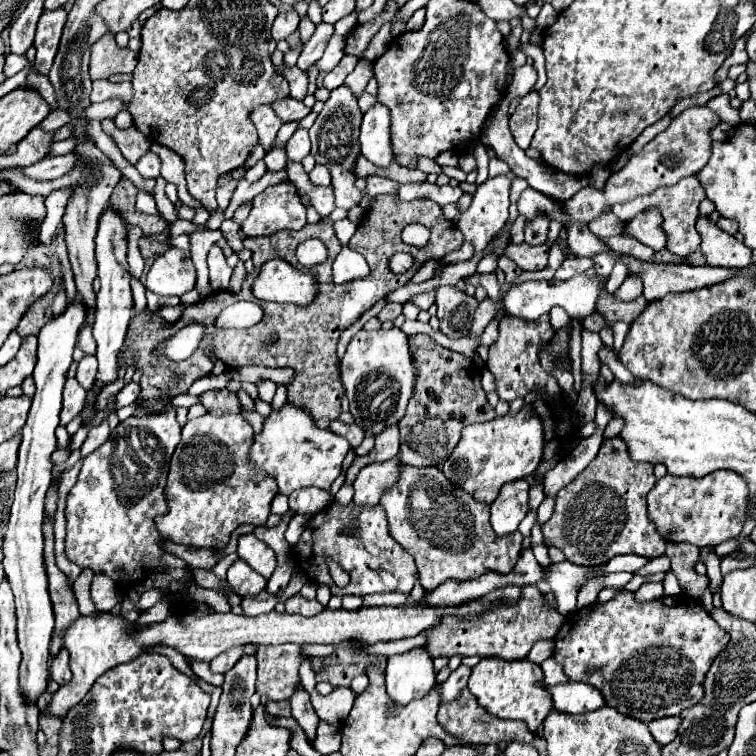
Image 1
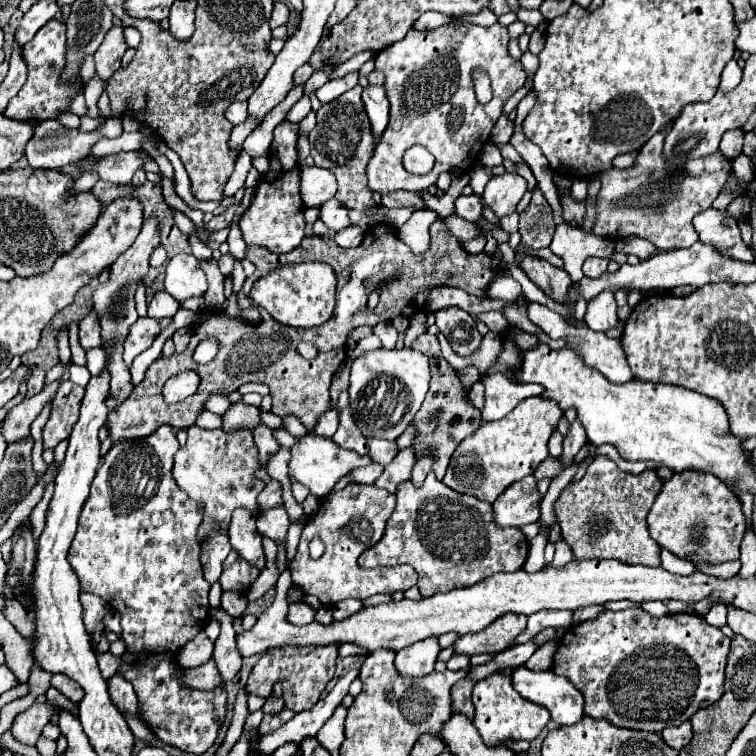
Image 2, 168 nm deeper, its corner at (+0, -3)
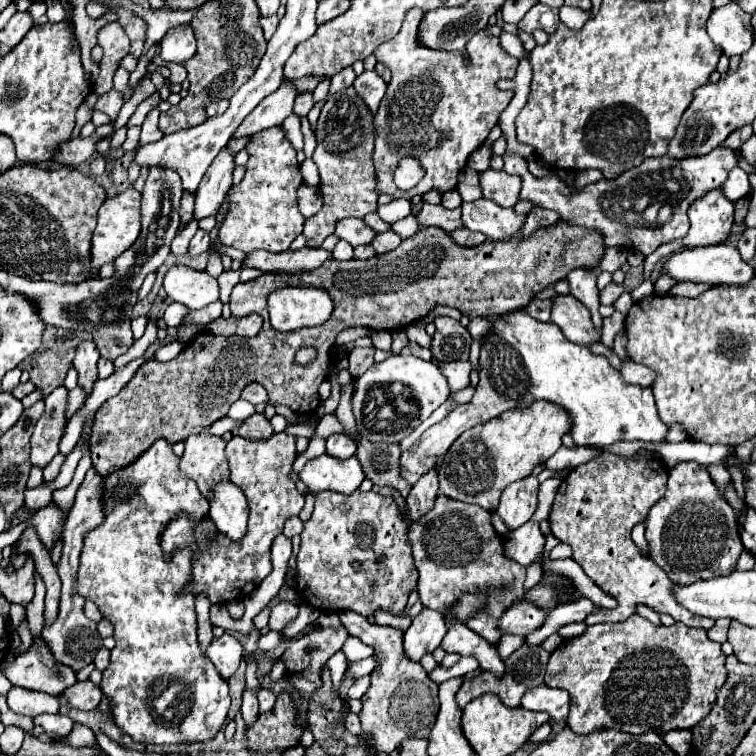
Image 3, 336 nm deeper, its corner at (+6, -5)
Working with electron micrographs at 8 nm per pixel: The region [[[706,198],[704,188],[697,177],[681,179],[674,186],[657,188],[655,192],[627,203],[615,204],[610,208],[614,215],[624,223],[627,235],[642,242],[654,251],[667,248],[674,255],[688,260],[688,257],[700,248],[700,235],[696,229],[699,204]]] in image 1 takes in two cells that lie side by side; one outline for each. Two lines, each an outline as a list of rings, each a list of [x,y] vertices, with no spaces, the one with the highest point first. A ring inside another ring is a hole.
[[[694,175],[681,179],[678,184],[674,186],[657,188],[657,190],[650,195],[642,196],[627,203],[615,204],[615,206],[610,209],[614,212],[616,217],[620,218],[620,221],[626,223],[634,218],[636,214],[644,212],[644,210],[647,210],[648,208],[659,208],[659,211],[661,211],[663,216],[662,227],[667,233],[667,250],[674,255],[679,256],[679,258],[688,260],[688,257],[691,256],[697,248],[700,248],[701,239],[696,229],[696,223],[698,217],[700,217],[698,211],[699,204],[705,198],[706,194],[704,188],[701,187],[699,180],[697,180],[697,177]]]
[[[648,208],[636,214],[634,218],[624,223],[627,235],[642,242],[654,251],[661,250],[667,245],[667,233],[663,227],[663,216],[659,208]]]

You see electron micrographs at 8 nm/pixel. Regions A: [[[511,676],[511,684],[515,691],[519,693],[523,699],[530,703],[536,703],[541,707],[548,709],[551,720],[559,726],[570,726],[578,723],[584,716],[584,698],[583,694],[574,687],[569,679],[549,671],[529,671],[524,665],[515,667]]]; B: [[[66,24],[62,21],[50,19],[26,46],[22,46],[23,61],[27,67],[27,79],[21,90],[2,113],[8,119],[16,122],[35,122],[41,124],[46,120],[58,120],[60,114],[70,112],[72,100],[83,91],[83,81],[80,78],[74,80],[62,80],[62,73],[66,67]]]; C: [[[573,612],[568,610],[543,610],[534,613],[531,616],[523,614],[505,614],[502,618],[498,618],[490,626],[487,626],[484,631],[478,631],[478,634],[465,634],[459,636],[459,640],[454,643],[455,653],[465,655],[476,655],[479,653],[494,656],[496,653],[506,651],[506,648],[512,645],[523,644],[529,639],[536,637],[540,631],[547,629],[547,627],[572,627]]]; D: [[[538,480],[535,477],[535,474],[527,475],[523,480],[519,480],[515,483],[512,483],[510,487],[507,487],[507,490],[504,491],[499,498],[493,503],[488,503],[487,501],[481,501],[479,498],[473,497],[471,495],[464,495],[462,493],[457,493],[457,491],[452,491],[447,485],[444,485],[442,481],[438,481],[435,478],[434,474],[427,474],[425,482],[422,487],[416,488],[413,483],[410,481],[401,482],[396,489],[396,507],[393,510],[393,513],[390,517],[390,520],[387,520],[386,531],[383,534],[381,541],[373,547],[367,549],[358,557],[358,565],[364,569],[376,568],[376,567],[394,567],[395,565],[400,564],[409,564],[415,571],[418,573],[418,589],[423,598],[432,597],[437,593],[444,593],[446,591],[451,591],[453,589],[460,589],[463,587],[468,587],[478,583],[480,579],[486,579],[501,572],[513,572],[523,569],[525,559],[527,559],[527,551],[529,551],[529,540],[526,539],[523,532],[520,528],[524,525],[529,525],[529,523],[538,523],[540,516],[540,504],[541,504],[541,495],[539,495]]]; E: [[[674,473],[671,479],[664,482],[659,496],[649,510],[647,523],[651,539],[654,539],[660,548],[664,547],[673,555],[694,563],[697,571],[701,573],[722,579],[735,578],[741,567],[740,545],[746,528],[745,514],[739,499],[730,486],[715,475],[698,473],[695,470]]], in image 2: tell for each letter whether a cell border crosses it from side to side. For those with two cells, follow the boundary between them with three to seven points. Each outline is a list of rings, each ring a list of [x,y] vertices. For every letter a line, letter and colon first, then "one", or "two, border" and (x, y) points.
A: one
B: one
C: two, border (528, 616), (524, 628), (513, 640), (513, 644)
D: two, border (492, 503), (494, 520), (500, 526), (519, 528)
E: two, border (739, 559), (725, 560), (717, 564), (699, 562), (696, 566)

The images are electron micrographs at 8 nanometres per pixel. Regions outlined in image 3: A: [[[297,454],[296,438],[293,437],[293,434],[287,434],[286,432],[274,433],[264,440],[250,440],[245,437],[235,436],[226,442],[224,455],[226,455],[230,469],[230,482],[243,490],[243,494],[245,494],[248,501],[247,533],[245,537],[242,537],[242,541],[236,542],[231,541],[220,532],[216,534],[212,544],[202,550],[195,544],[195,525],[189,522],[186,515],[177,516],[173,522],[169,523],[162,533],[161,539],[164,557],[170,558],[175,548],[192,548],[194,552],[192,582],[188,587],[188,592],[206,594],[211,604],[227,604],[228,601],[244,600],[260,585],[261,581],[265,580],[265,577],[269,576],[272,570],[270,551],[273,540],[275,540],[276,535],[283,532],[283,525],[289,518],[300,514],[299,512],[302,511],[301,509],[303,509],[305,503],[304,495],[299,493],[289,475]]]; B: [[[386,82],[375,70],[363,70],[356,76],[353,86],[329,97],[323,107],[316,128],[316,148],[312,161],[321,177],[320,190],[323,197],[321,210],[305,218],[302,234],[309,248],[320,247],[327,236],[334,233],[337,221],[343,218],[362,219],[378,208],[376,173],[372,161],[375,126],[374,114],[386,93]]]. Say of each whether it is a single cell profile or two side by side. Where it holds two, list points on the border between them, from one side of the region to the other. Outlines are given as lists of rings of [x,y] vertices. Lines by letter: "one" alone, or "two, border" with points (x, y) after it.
A: one
B: two, border (352, 86), (356, 94), (373, 114)

